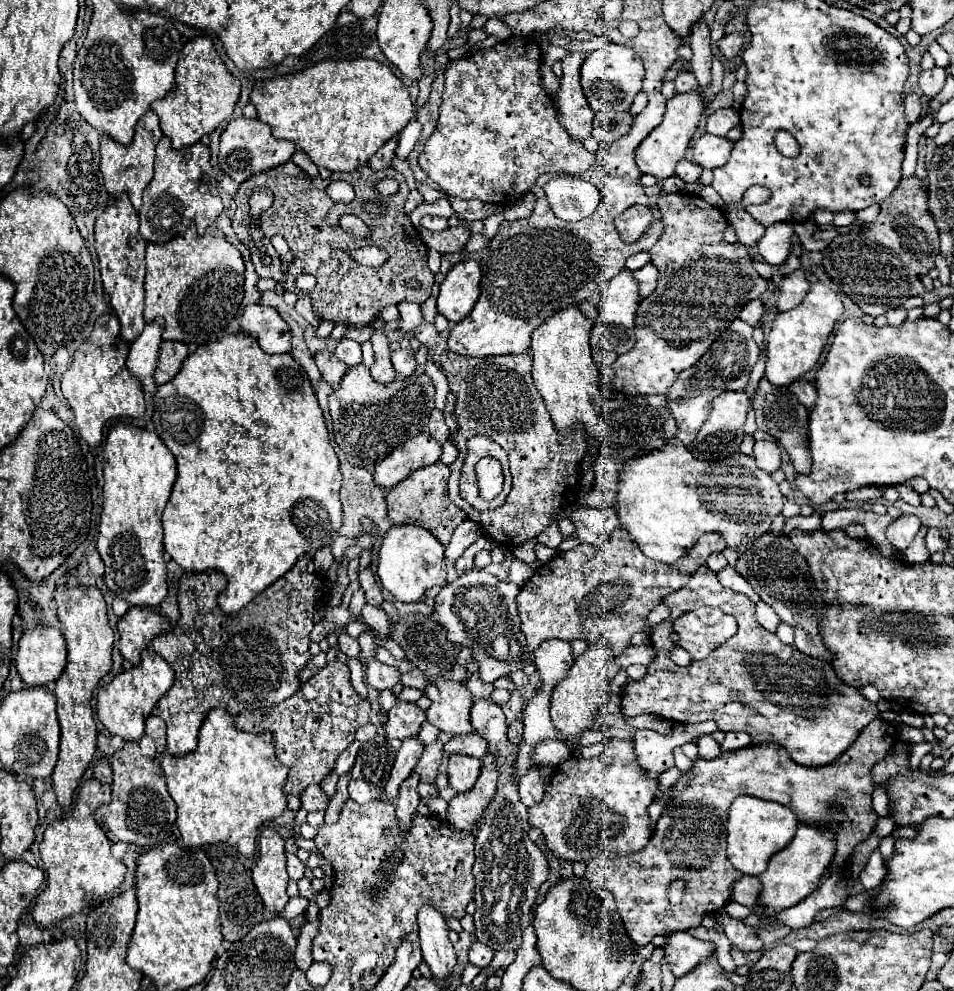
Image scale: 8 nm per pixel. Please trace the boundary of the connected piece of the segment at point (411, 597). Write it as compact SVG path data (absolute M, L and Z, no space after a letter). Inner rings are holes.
M392 525L384 535L384 541L378 549L378 577L396 599L400 601L418 601L424 599L424 591L434 585L446 583L446 557L444 545L426 529L418 525Z

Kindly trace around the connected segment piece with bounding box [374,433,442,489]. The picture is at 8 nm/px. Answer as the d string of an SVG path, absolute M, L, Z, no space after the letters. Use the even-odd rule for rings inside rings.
M418 433L416 437L404 441L404 445L394 449L384 461L376 465L374 481L382 489L392 489L412 471L436 463L440 455L442 455L442 445L436 439L432 439L428 433Z

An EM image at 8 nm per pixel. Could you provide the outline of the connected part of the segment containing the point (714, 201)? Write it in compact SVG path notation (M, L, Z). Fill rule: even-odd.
M704 186L700 192L700 197L702 197L708 204L722 208L724 207L724 202L717 191L711 186Z

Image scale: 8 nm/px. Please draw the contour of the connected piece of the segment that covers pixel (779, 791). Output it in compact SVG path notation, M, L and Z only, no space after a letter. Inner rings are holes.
M876 717L836 761L822 767L802 767L794 763L788 751L774 741L748 745L730 753L722 751L720 757L710 761L696 759L692 769L682 773L672 785L666 803L668 813L656 823L648 845L630 855L604 853L592 857L586 863L586 879L594 887L610 889L614 893L626 933L638 947L648 945L656 935L668 935L672 929L686 931L698 927L704 915L720 911L726 901L730 901L732 883L742 877L742 873L728 861L724 823L732 801L744 793L786 805L802 823L818 827L828 825L828 831L834 831L836 857L822 877L826 879L830 871L844 867L852 849L872 833L878 815L870 805L870 795L874 791L870 769L888 755L896 741L896 729ZM834 803L838 803L846 815L842 825L832 821L830 809ZM676 877L688 879L680 905L668 901L668 881Z

